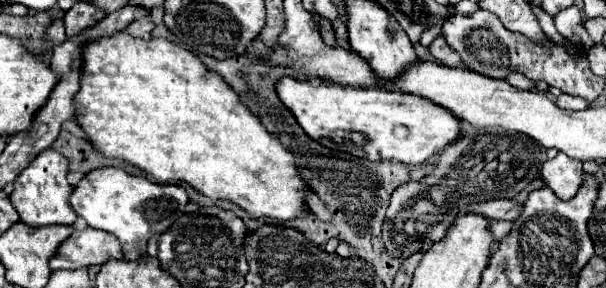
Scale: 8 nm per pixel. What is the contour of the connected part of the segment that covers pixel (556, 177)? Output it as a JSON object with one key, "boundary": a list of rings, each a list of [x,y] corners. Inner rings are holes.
{"boundary":[[[558,153],[552,161],[542,163],[540,179],[562,201],[572,199],[582,185],[582,163],[568,159],[564,153]]]}

